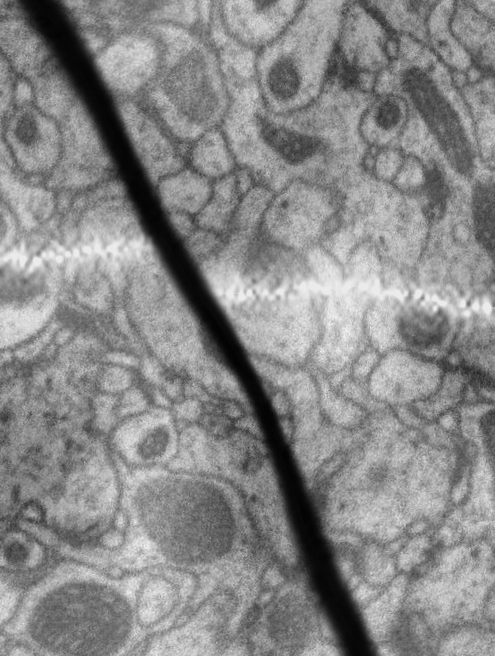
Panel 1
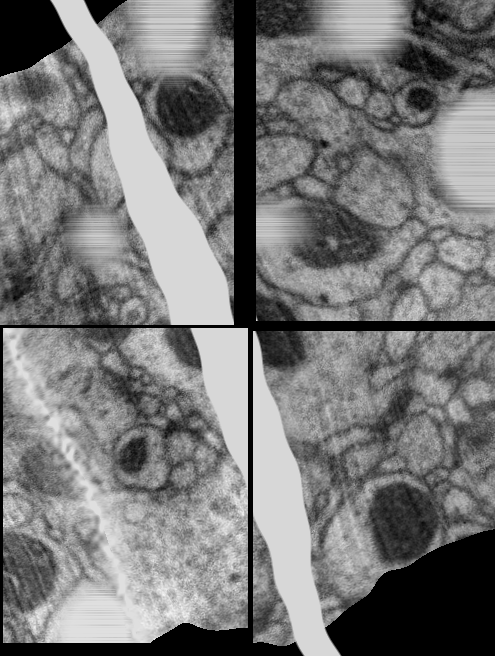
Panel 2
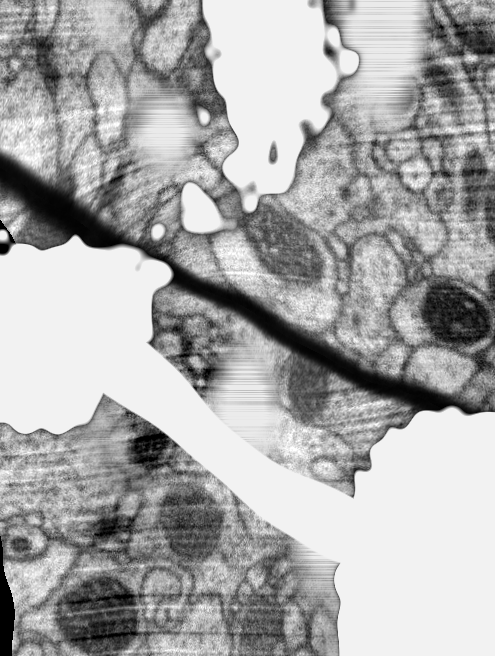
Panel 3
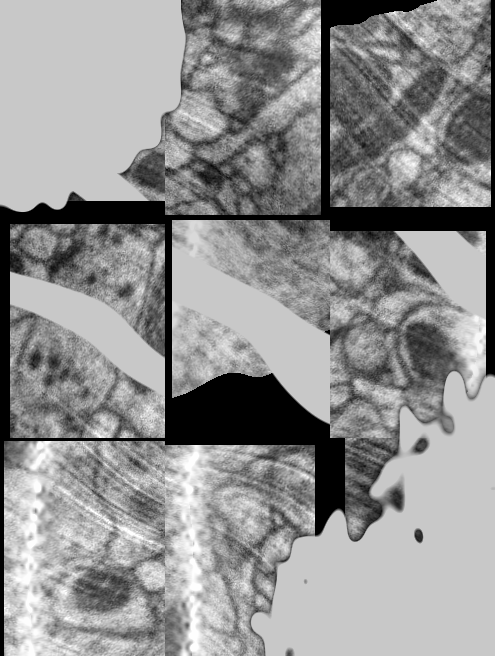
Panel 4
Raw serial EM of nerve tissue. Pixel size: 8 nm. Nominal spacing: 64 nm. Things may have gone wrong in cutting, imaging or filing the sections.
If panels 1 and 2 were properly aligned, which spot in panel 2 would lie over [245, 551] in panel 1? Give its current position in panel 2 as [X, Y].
[17, 443]

